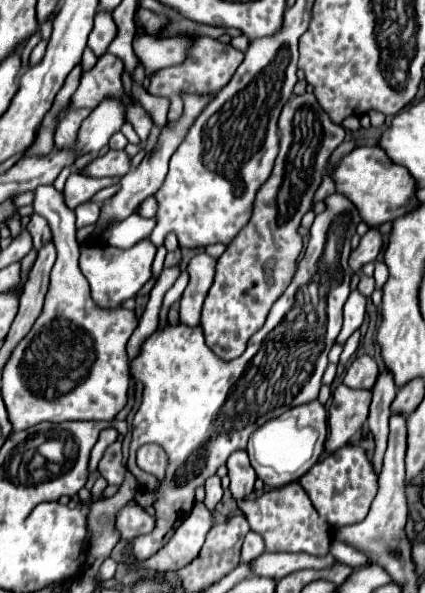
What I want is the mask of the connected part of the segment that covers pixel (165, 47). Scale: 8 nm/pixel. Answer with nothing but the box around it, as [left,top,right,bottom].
[133,35,191,90]

